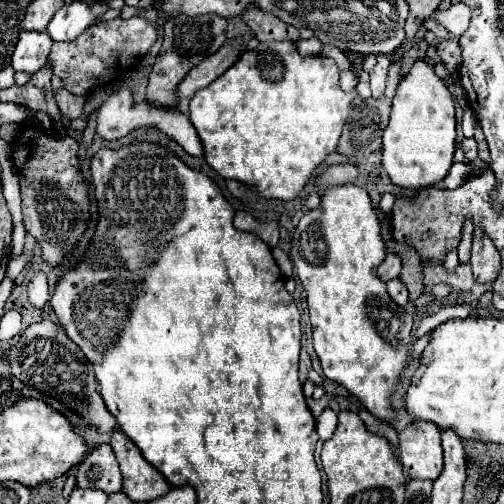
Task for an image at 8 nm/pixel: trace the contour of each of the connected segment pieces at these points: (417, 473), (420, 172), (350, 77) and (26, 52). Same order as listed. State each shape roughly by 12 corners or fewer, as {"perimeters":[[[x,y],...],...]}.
{"perimeters":[[[416,420],[402,432],[400,462],[410,478],[442,472],[440,428]],[[418,60],[400,80],[382,166],[400,188],[446,178],[454,102]],[[351,70],[340,72],[340,86],[347,92],[359,79]],[[20,32],[14,70],[38,72],[50,54],[46,32]]]}

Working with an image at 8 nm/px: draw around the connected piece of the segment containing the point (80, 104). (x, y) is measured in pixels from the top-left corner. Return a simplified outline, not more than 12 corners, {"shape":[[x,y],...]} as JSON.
{"shape":[[56,92],[56,104],[68,118],[78,118],[84,110],[84,98]]}

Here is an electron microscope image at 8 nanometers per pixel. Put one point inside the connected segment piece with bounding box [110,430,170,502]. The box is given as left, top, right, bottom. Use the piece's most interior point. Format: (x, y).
(142, 482)

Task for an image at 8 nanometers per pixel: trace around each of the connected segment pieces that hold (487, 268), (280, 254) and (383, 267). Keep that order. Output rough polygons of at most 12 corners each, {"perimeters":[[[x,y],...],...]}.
{"perimeters":[[[474,232],[470,264],[478,282],[500,272],[500,252]],[[278,246],[272,250],[282,274],[292,276],[294,266],[288,254]],[[388,252],[378,266],[378,278],[388,282],[400,274],[400,258]]]}

